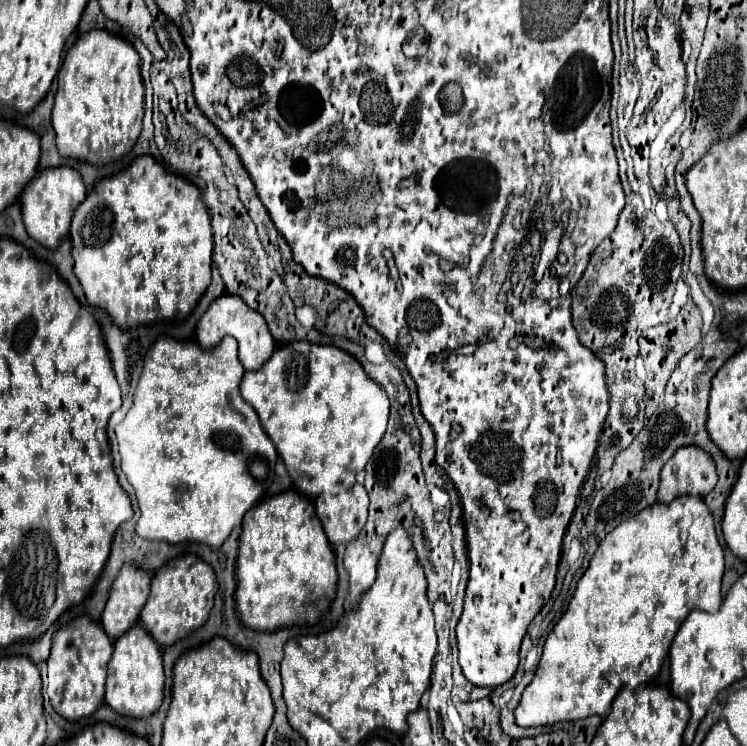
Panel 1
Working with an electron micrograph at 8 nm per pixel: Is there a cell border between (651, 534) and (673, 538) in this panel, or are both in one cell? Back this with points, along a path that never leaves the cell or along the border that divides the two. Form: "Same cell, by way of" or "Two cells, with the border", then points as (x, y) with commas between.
Same cell, by way of (662, 534)

